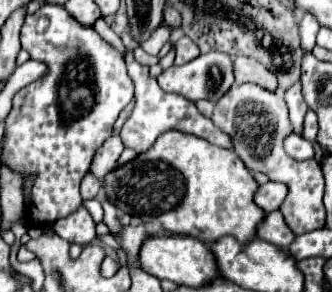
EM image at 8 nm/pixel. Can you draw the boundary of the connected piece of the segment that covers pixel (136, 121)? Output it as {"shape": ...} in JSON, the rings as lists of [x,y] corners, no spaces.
{"shape":[[[126,53],[126,65],[128,65],[128,75],[130,79],[134,81],[134,99],[136,99],[136,105],[134,105],[134,111],[132,115],[128,117],[128,121],[124,123],[122,131],[120,131],[120,139],[124,143],[124,147],[130,147],[134,149],[138,155],[148,151],[152,147],[152,143],[156,141],[156,137],[168,129],[180,129],[184,133],[192,133],[192,135],[198,135],[206,141],[210,141],[212,145],[218,145],[218,147],[224,147],[224,149],[232,149],[232,139],[230,135],[226,135],[222,129],[218,129],[212,119],[204,117],[196,105],[188,99],[184,99],[182,95],[172,95],[172,93],[166,93],[158,87],[158,81],[154,77],[148,75],[148,67],[140,65],[134,61],[134,55],[132,53]]]}

